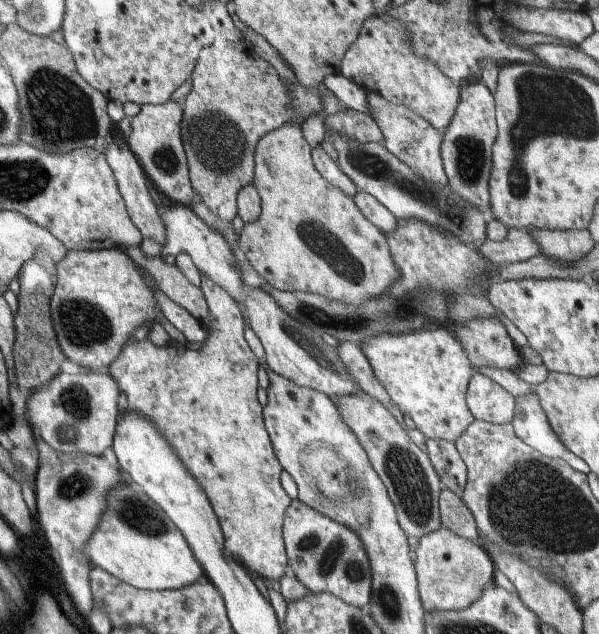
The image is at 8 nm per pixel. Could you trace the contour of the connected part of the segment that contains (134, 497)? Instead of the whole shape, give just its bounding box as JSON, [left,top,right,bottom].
[84,481,204,591]

